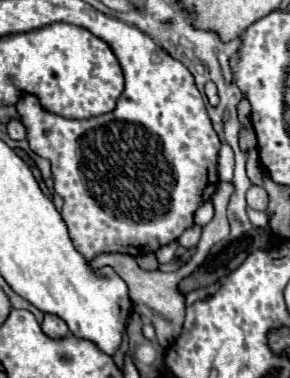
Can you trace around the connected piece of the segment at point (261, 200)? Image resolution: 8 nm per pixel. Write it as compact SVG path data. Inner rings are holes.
M251 185L246 194L246 201L248 201L248 205L250 205L252 209L264 211L266 205L268 205L268 195L266 195L266 191L262 187Z

